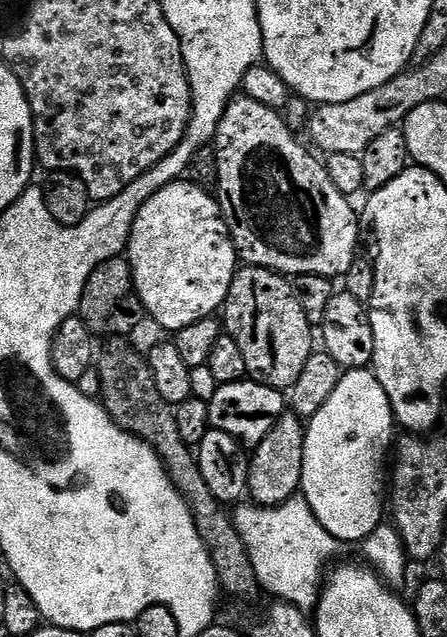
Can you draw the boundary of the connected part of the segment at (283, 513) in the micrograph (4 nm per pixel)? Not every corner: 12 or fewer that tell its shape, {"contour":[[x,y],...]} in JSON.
{"contour":[[301,495],[232,520],[259,586],[313,610],[334,537]]}

